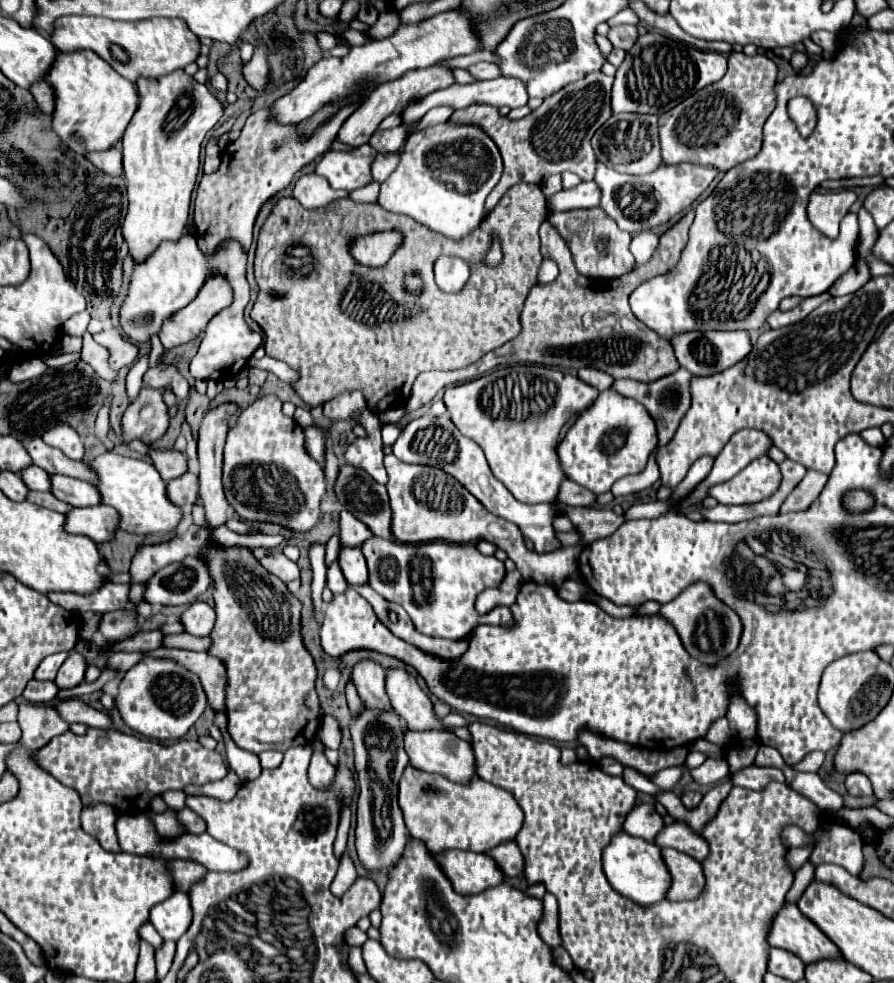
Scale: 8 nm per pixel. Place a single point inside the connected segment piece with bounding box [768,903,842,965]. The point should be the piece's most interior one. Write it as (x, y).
(791, 930)

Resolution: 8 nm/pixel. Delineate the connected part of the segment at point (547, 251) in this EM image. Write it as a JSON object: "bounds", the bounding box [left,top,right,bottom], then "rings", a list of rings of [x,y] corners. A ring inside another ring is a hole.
{"bounds":[406,211,694,413],"rings":[[[688,211],[674,227],[670,227],[660,237],[660,245],[648,263],[636,265],[630,273],[610,281],[600,281],[600,279],[592,281],[588,277],[582,277],[574,267],[574,259],[566,241],[556,233],[554,227],[550,227],[550,221],[544,221],[540,225],[542,255],[558,263],[560,275],[548,285],[534,285],[534,289],[530,289],[528,299],[524,303],[524,311],[520,315],[522,333],[516,339],[508,341],[506,345],[486,353],[482,359],[478,359],[466,369],[438,371],[440,377],[436,377],[436,371],[420,373],[414,381],[412,397],[406,405],[406,413],[412,413],[428,405],[434,399],[434,395],[446,385],[478,379],[498,365],[538,363],[546,367],[554,365],[560,369],[592,367],[592,369],[610,373],[614,379],[638,379],[644,383],[656,381],[660,377],[666,377],[678,371],[680,365],[674,357],[672,345],[666,339],[658,337],[656,333],[652,333],[652,329],[642,325],[632,313],[628,313],[628,297],[640,283],[670,271],[678,263],[680,253],[688,243],[688,229],[692,225],[692,219],[694,219],[694,211]],[[622,319],[626,319],[626,327]]]}

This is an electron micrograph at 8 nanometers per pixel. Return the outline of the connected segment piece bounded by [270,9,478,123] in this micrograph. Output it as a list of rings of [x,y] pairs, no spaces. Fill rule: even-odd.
[[[454,9],[446,13],[438,13],[426,21],[414,25],[400,25],[394,35],[372,41],[362,47],[352,47],[344,59],[338,57],[324,57],[320,59],[306,77],[284,97],[280,97],[274,105],[270,105],[270,113],[280,123],[300,123],[312,113],[316,113],[322,105],[336,101],[338,97],[346,97],[354,85],[380,85],[392,81],[406,71],[412,69],[426,69],[440,59],[456,57],[474,53],[478,49],[478,39],[472,31],[470,19],[464,11]]]

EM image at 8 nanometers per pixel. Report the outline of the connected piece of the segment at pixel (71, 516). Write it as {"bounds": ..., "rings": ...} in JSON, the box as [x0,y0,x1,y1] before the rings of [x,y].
{"bounds":[66,505,118,543],"rings":[[[110,505],[72,509],[66,515],[66,531],[86,535],[96,543],[112,541],[118,531],[118,511],[110,509]]]}

